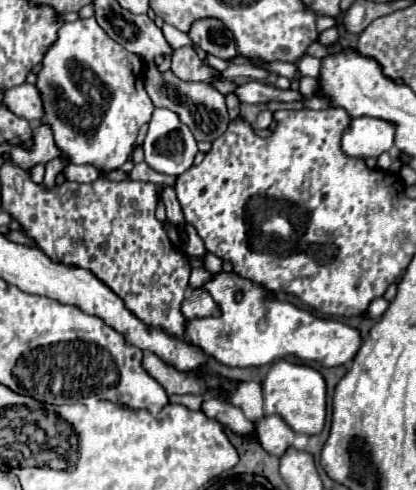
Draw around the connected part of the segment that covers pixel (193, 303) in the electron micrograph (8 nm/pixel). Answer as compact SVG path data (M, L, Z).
M195 289L191 293L191 297L187 297L183 301L183 315L185 315L185 319L207 317L207 315L217 315L217 313L219 313L219 309L217 309L215 301L203 289Z

